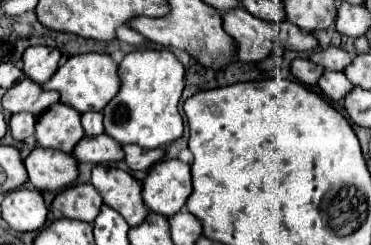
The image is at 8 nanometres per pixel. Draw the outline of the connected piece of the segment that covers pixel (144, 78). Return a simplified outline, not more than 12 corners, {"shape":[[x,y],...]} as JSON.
{"shape":[[170,50],[118,64],[102,110],[118,144],[182,136],[184,68]]}

